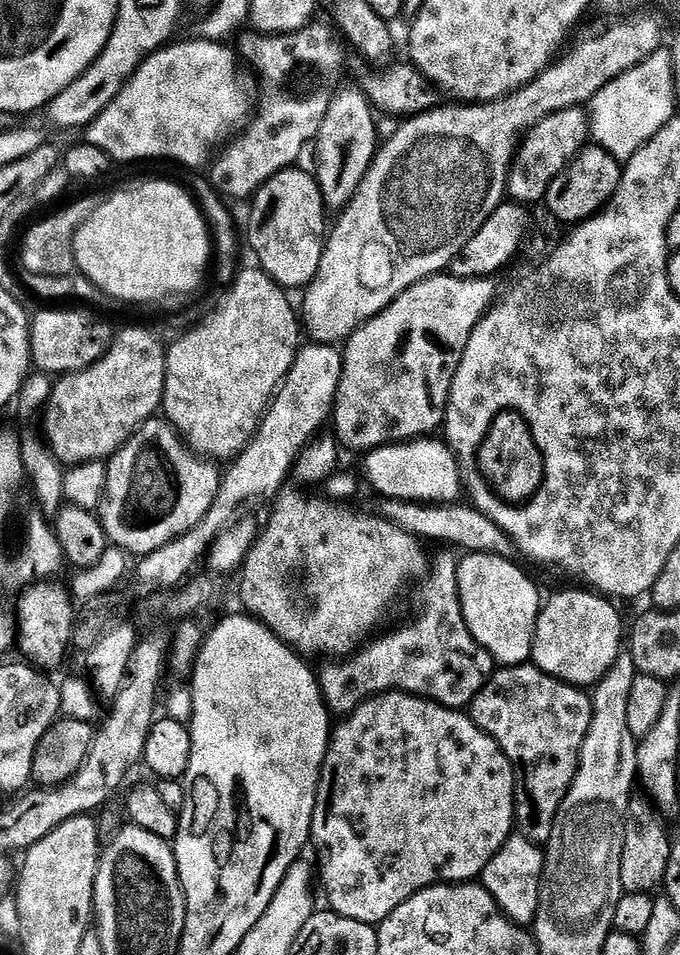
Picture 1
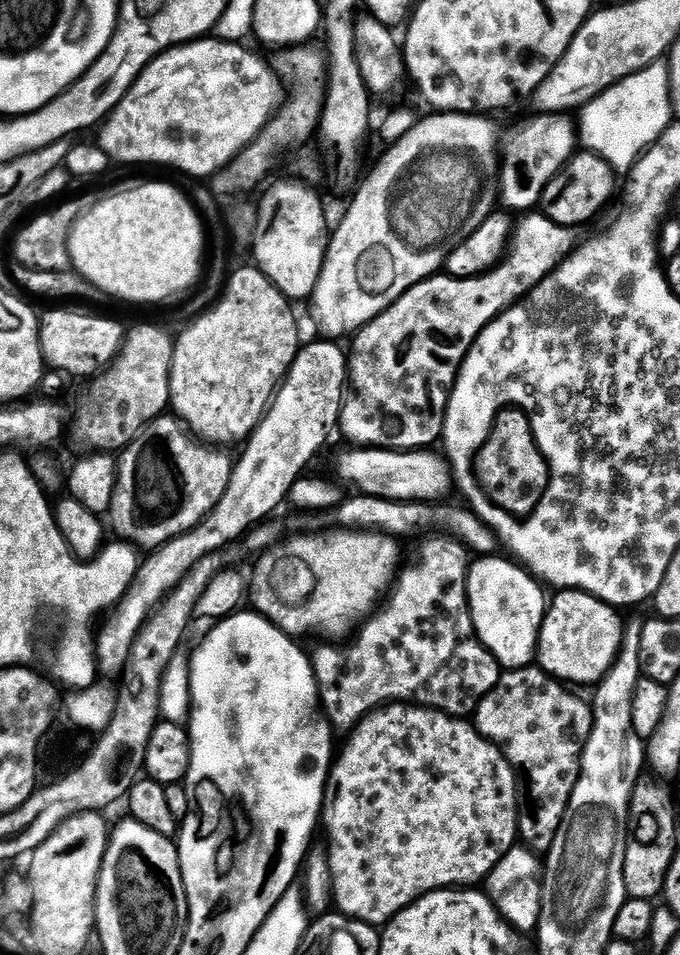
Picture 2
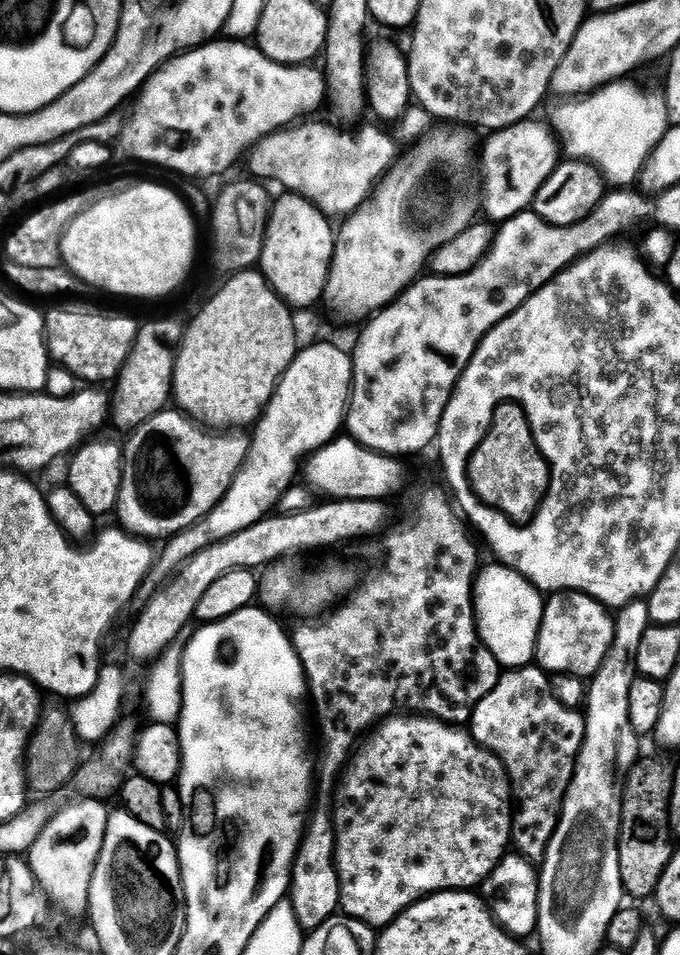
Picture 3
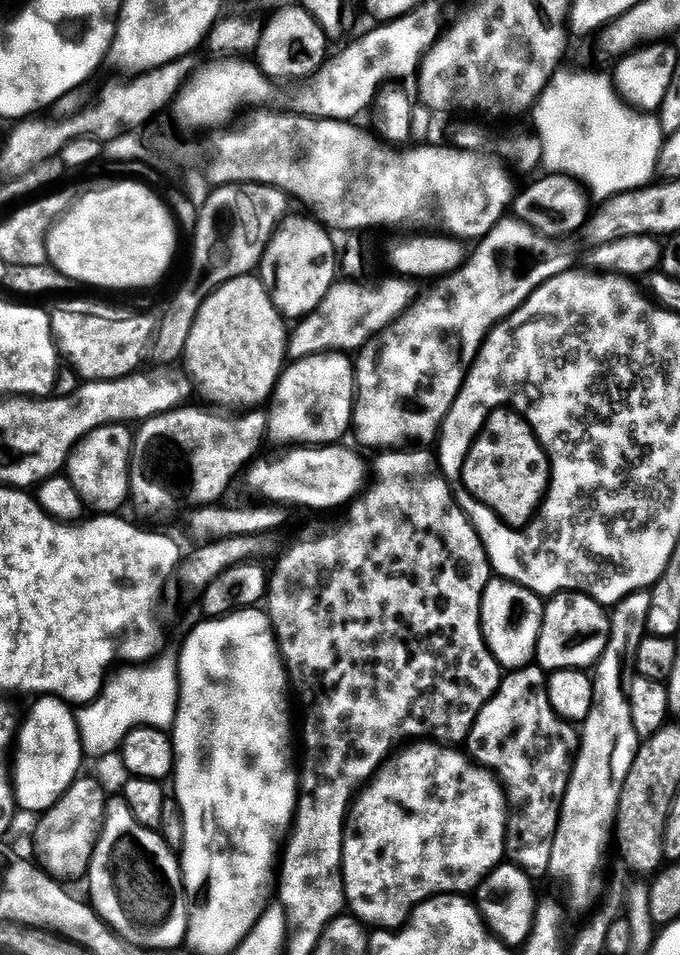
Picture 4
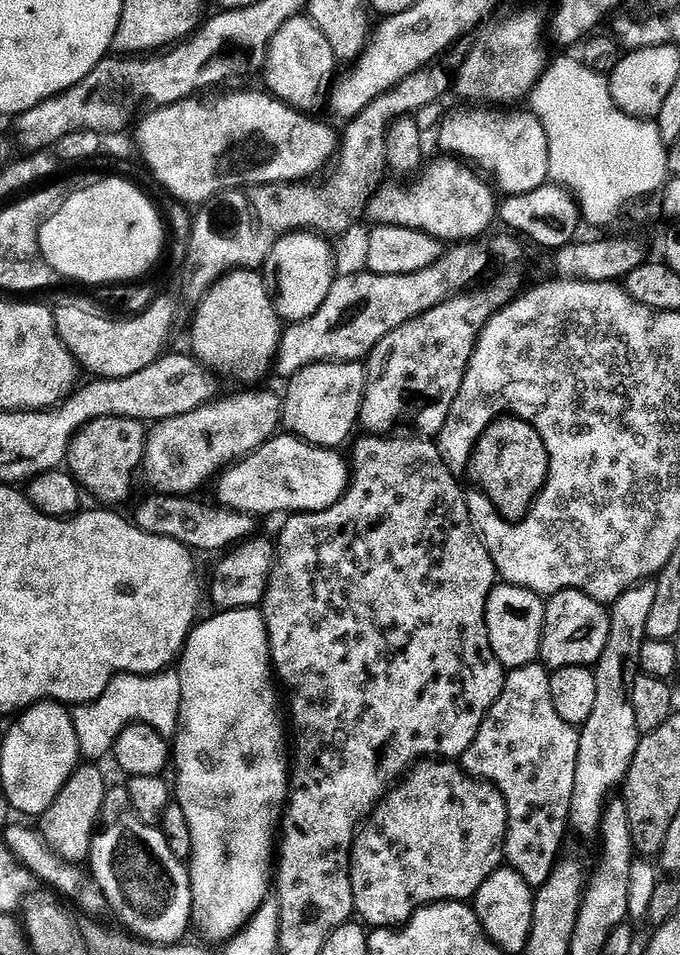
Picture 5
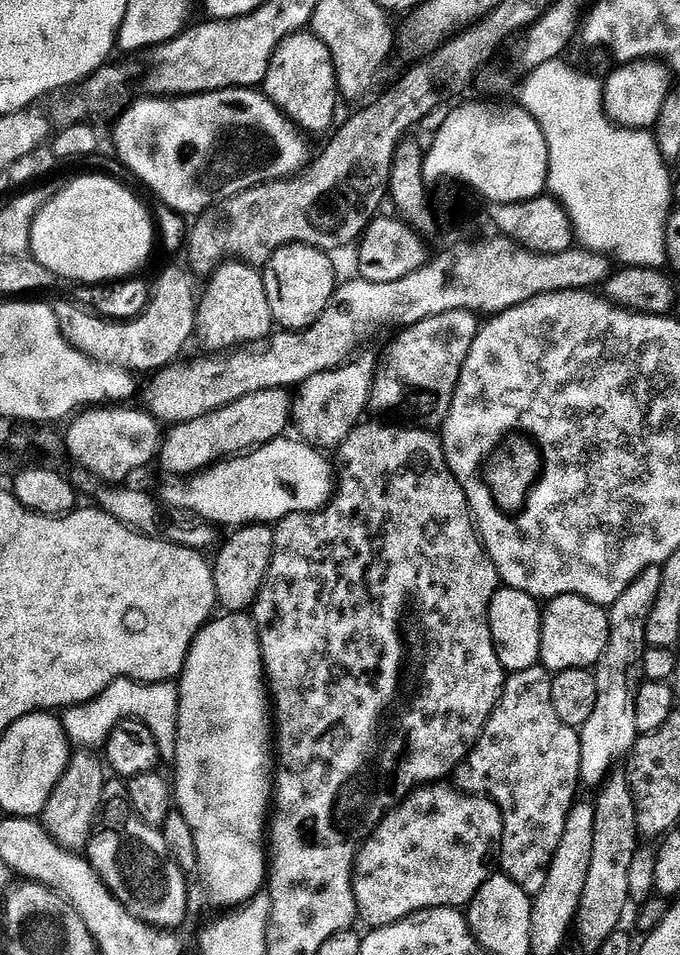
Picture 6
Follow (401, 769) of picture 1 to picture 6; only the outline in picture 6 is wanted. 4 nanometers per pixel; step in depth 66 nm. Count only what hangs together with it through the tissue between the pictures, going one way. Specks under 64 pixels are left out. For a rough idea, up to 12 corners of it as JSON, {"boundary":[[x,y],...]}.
{"boundary":[[415,789],[360,848],[369,929],[463,909],[493,875],[504,815]]}

